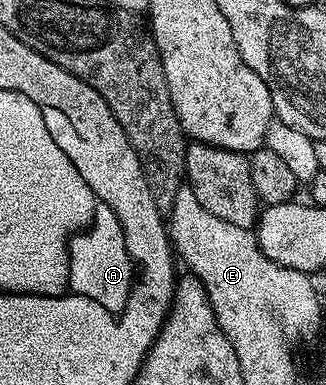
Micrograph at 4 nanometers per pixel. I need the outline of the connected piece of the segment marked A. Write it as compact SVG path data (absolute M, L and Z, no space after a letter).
M90 196L92 198L92 208L90 208L90 216L88 216L88 232L84 236L80 236L66 252L64 252L64 296L92 296L92 304L99 305L104 308L104 312L116 322L122 325L122 318L126 318L126 310L130 310L130 302L134 302L134 290L138 290L138 282L142 282L142 262L138 262L138 258L134 258L134 254L130 254L130 238L126 238L126 226L122 226L122 218L118 218L118 210L114 210L114 206L110 206L110 202L106 202L106 198L102 196Z

